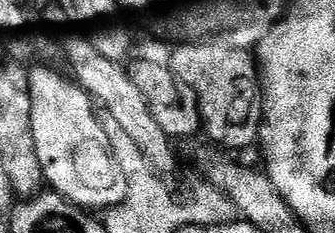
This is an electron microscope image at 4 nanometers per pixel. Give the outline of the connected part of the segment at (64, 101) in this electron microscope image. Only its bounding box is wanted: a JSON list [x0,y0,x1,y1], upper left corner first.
[29,64,127,212]

